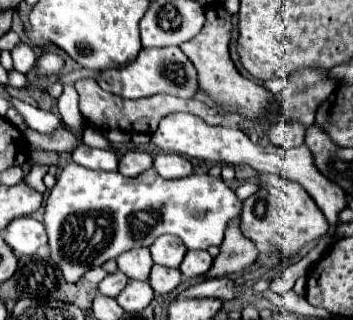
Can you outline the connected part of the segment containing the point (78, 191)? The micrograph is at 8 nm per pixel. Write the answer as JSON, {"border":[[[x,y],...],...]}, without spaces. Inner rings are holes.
{"border":[[[68,163],[56,177],[56,185],[46,199],[44,225],[52,249],[52,261],[62,269],[68,283],[76,283],[90,267],[104,265],[108,259],[116,259],[128,249],[150,247],[154,239],[164,233],[180,237],[188,249],[220,245],[228,221],[240,215],[240,211],[242,201],[236,193],[222,181],[222,177],[210,177],[208,173],[192,173],[182,179],[162,179],[154,169],[148,169],[138,177],[124,177],[118,171],[92,171]]]}

